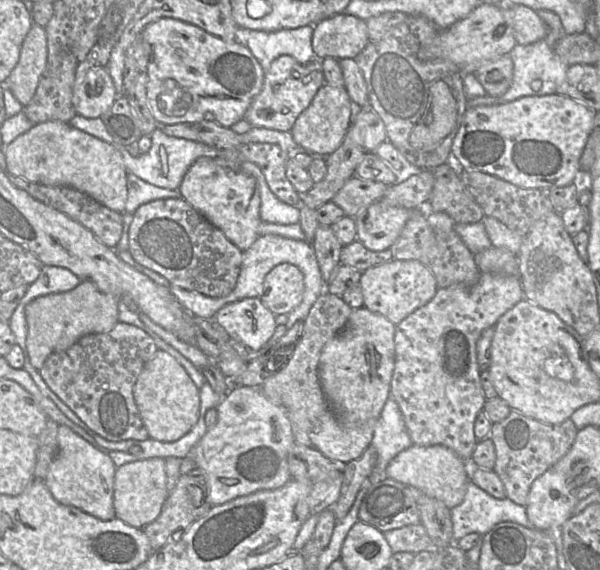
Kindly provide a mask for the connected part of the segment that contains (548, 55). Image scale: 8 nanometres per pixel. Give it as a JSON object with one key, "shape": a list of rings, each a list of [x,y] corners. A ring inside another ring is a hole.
{"shape":[[[543,22],[548,27],[547,35],[543,39],[528,45],[516,44],[509,52],[508,55],[514,64],[513,81],[510,88],[502,96],[498,97],[499,104],[512,102],[525,96],[557,94],[558,87],[565,80],[568,66],[554,52],[554,46],[559,38],[555,35],[550,23]],[[535,80],[541,81],[541,88],[536,91],[531,87],[532,82]]]}

